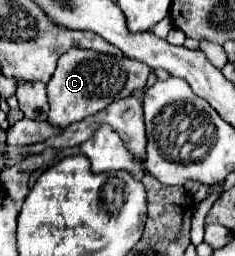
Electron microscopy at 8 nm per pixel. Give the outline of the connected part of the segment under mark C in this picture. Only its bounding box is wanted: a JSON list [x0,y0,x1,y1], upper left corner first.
[47,49,153,127]

